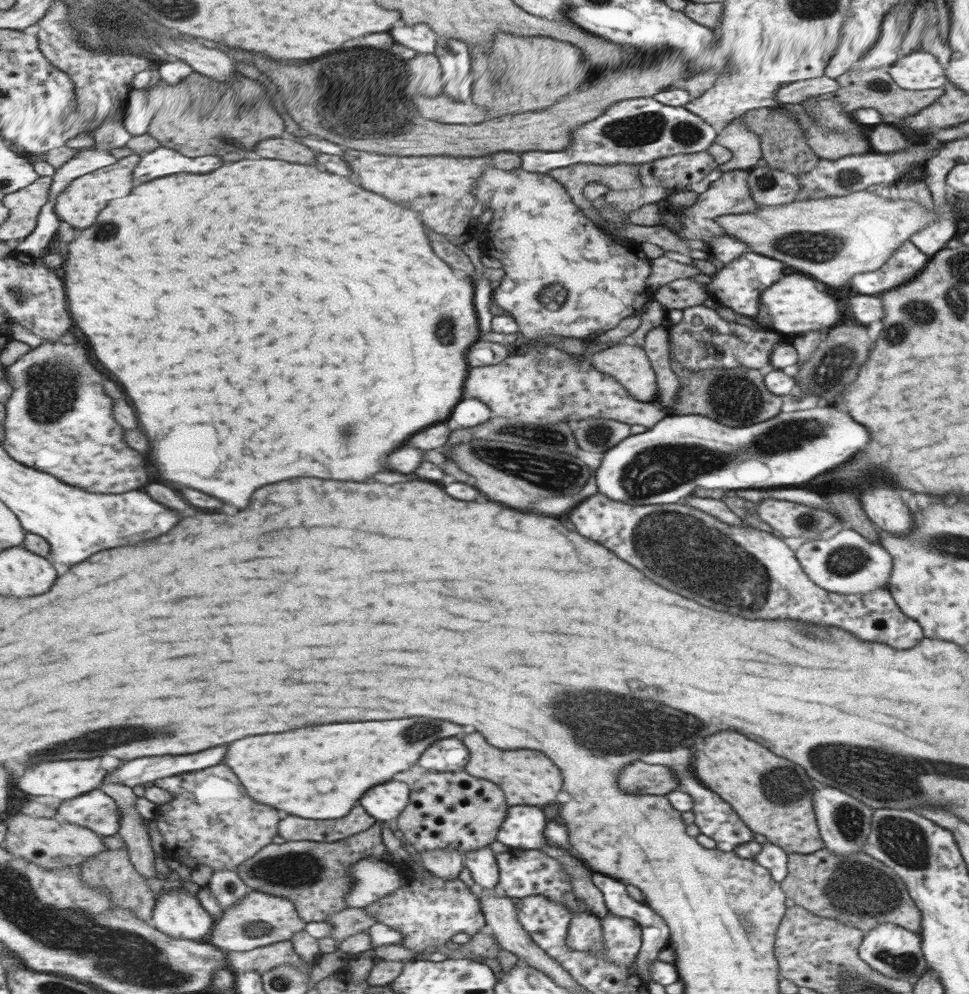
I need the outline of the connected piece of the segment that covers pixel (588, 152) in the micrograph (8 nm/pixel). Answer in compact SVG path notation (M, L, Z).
M654 97L631 98L611 104L597 119L574 129L570 144L564 150L521 153L521 167L530 172L548 173L580 163L640 165L676 154L706 151L716 137L712 125L686 107L666 106Z

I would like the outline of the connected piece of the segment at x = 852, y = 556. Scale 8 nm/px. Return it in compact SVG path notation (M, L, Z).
M846 529L832 536L830 540L804 540L796 543L796 555L802 568L810 574L810 580L813 580L820 588L828 592L837 592L838 594L869 594L879 590L879 588L889 588L891 574L893 574L894 556L890 554L880 543L872 543L869 536L859 533L855 529Z

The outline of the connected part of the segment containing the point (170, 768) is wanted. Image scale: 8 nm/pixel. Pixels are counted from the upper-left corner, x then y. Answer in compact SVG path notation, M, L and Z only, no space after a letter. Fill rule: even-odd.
M230 746L210 748L198 754L184 756L154 756L154 758L138 758L125 760L118 770L109 774L106 782L131 786L148 786L159 779L178 776L184 772L204 770L210 766L218 766L226 760Z

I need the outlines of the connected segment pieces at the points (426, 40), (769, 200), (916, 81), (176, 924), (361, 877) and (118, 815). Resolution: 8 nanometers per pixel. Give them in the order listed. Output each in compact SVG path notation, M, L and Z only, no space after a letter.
M398 24L394 28L394 32L390 32L393 39L398 44L403 44L410 50L414 50L416 54L434 54L438 36L432 32L431 28L424 24L415 24L406 26L406 24Z
M770 167L749 170L749 187L757 203L778 206L794 202L803 192L797 175Z
M914 50L887 68L892 80L903 89L940 88L947 82L945 66L932 53Z
M183 887L161 892L163 895L157 899L157 907L153 918L157 927L177 939L197 940L200 942L209 941L216 919L203 905L199 895L192 894L188 888Z
M368 857L354 863L350 871L352 888L347 894L350 907L364 908L402 886L402 875L392 862Z
M102 788L86 794L86 796L79 796L76 800L68 800L64 802L59 808L59 812L70 823L82 825L86 828L94 829L98 834L103 836L119 836L122 826L122 809L118 802L104 792Z

